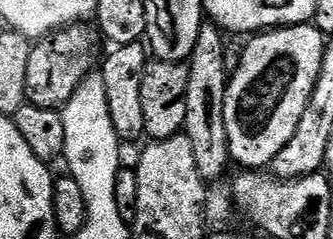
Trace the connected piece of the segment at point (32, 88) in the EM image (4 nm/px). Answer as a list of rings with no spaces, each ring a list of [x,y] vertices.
[[[76,24],[55,30],[40,38],[31,47],[29,72],[25,72],[25,92],[30,105],[59,110],[77,92],[77,88],[97,66],[95,45],[101,42],[101,35],[94,25]]]

